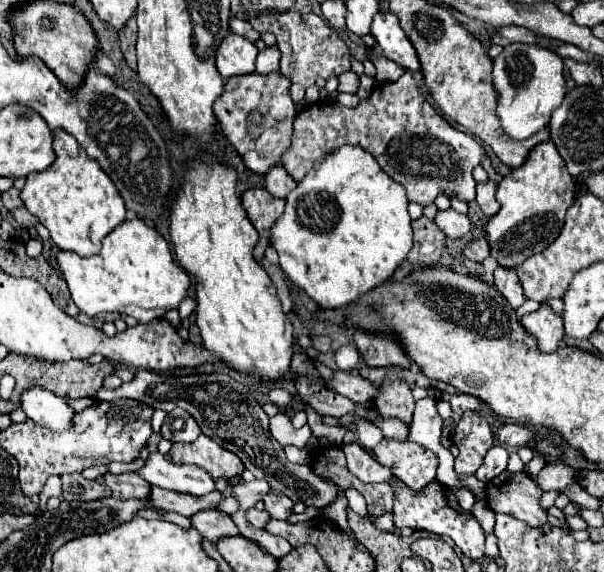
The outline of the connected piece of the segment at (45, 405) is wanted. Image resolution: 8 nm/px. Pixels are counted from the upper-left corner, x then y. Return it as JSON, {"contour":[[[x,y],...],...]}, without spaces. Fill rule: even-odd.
{"contour":[[[29,389],[27,393],[23,393],[21,409],[29,419],[43,427],[49,427],[55,433],[63,433],[73,427],[73,407],[65,399],[45,389]]]}

